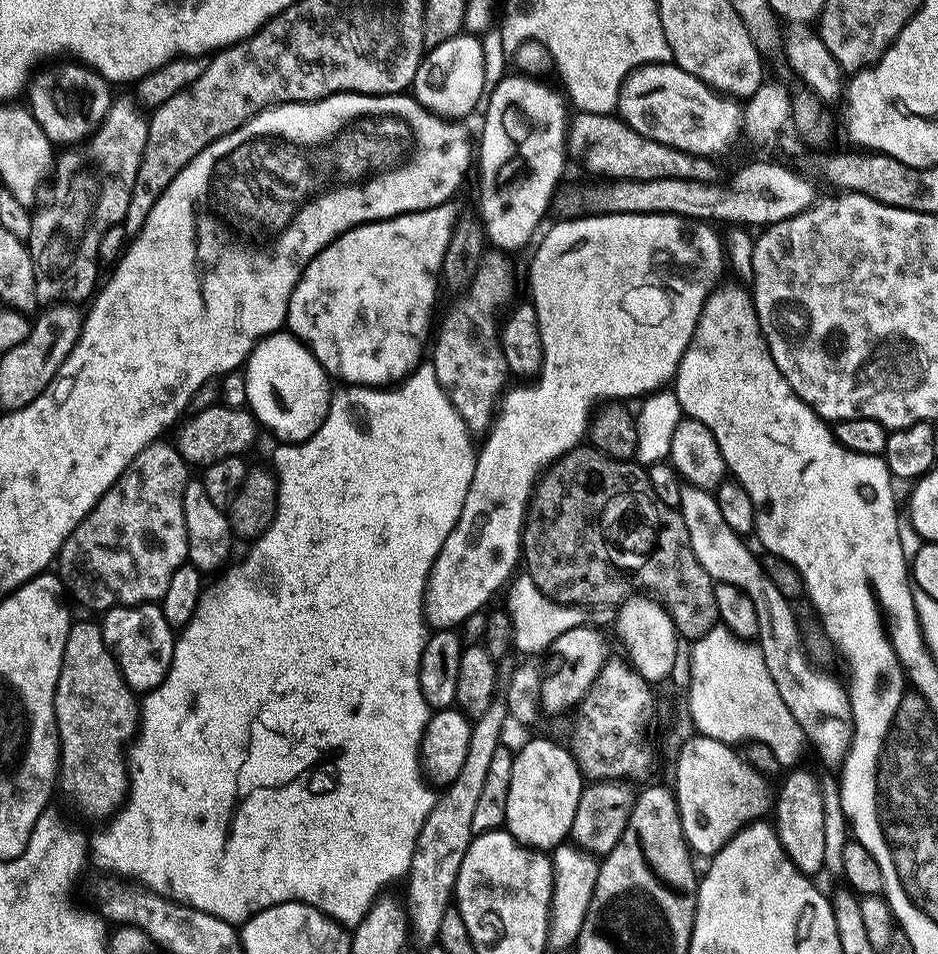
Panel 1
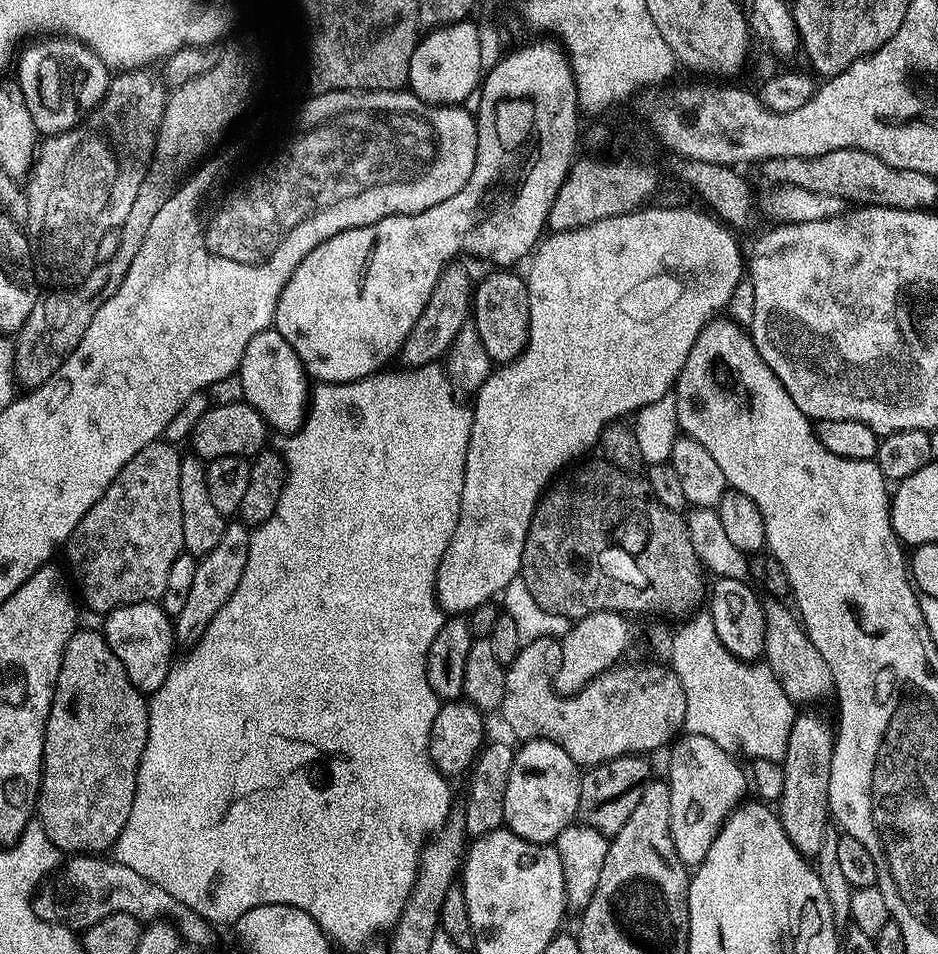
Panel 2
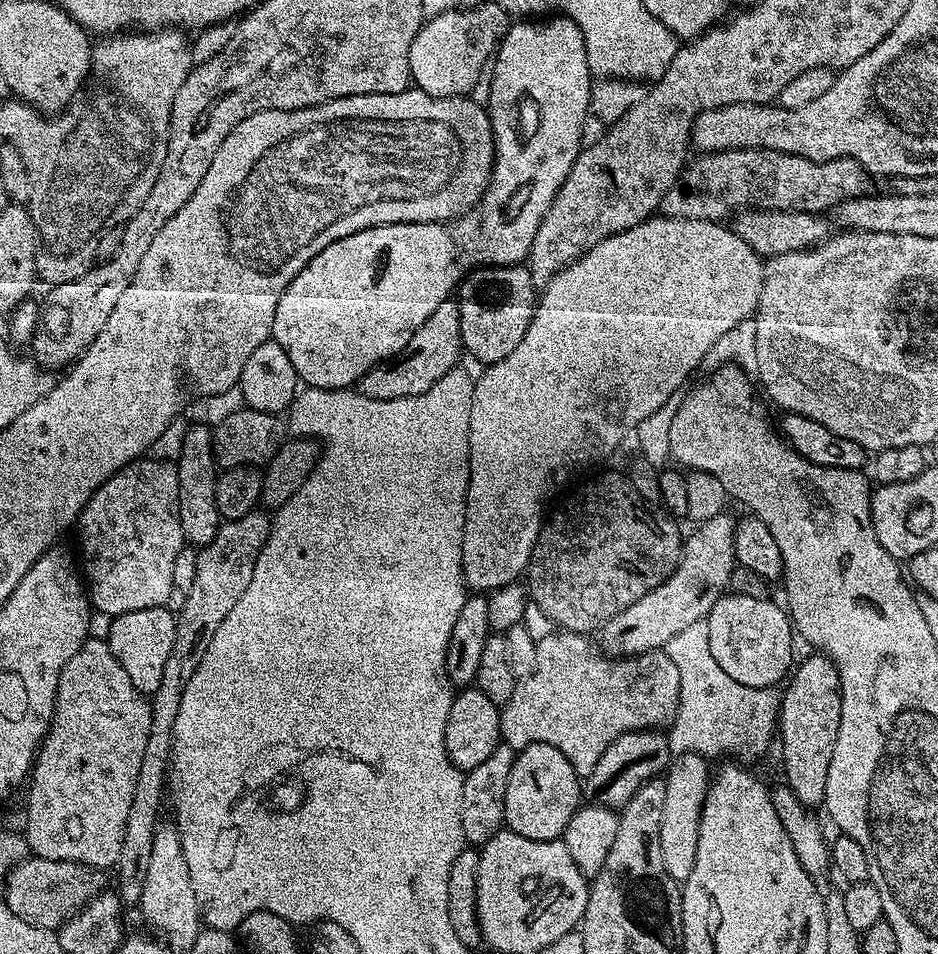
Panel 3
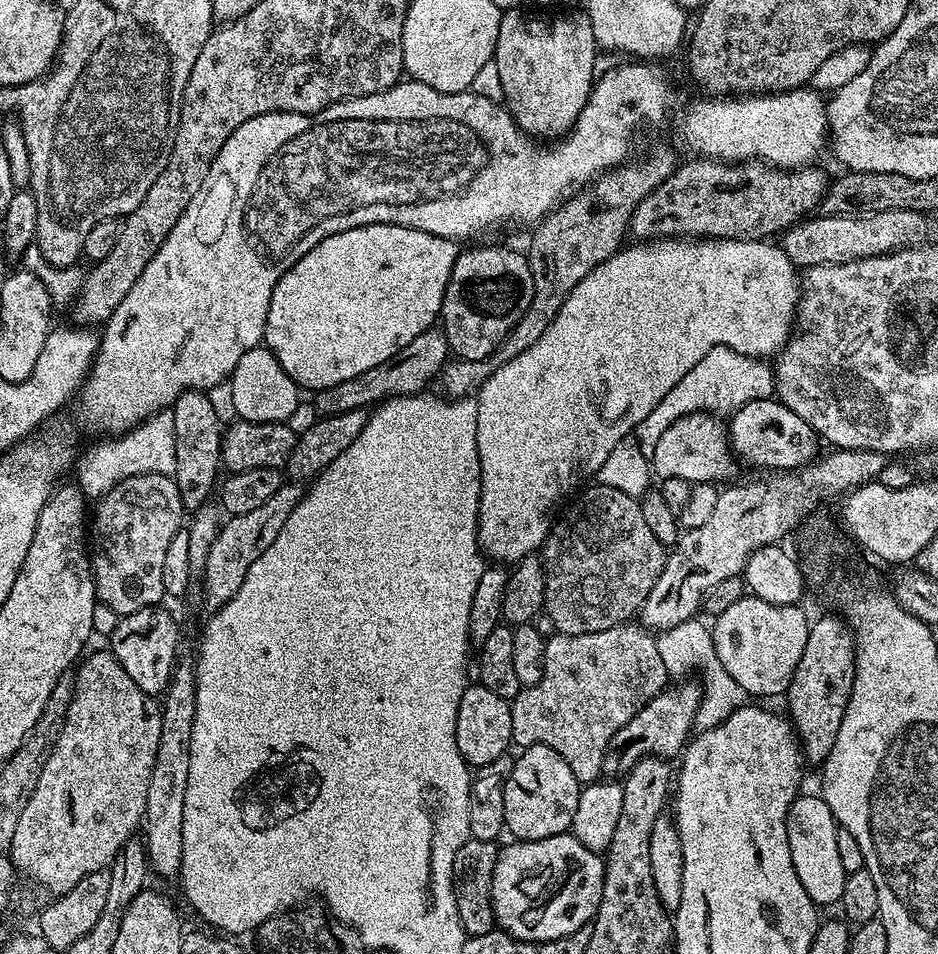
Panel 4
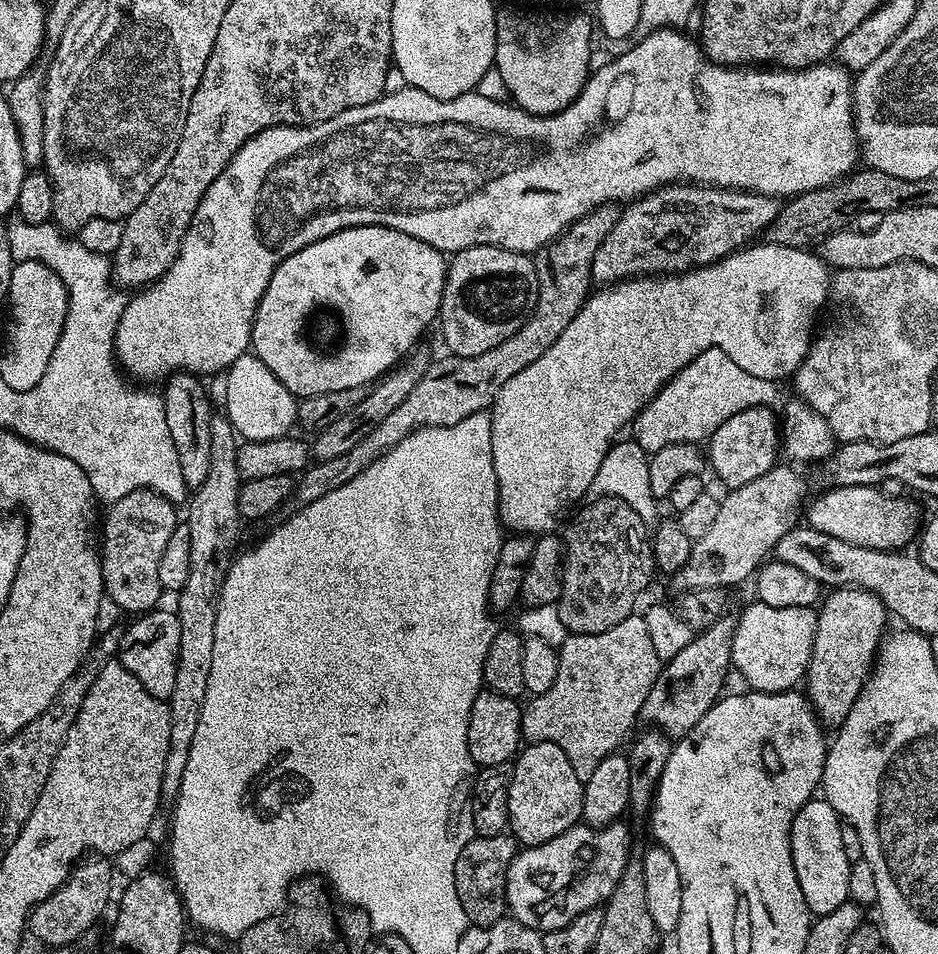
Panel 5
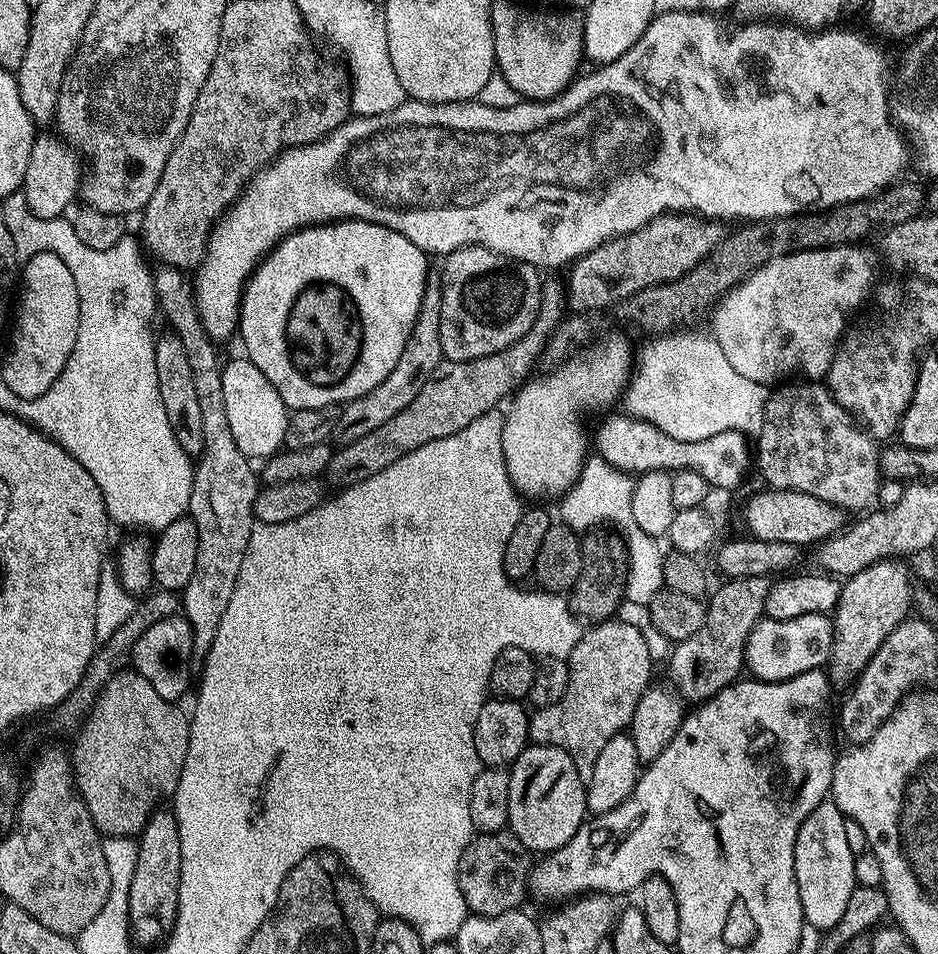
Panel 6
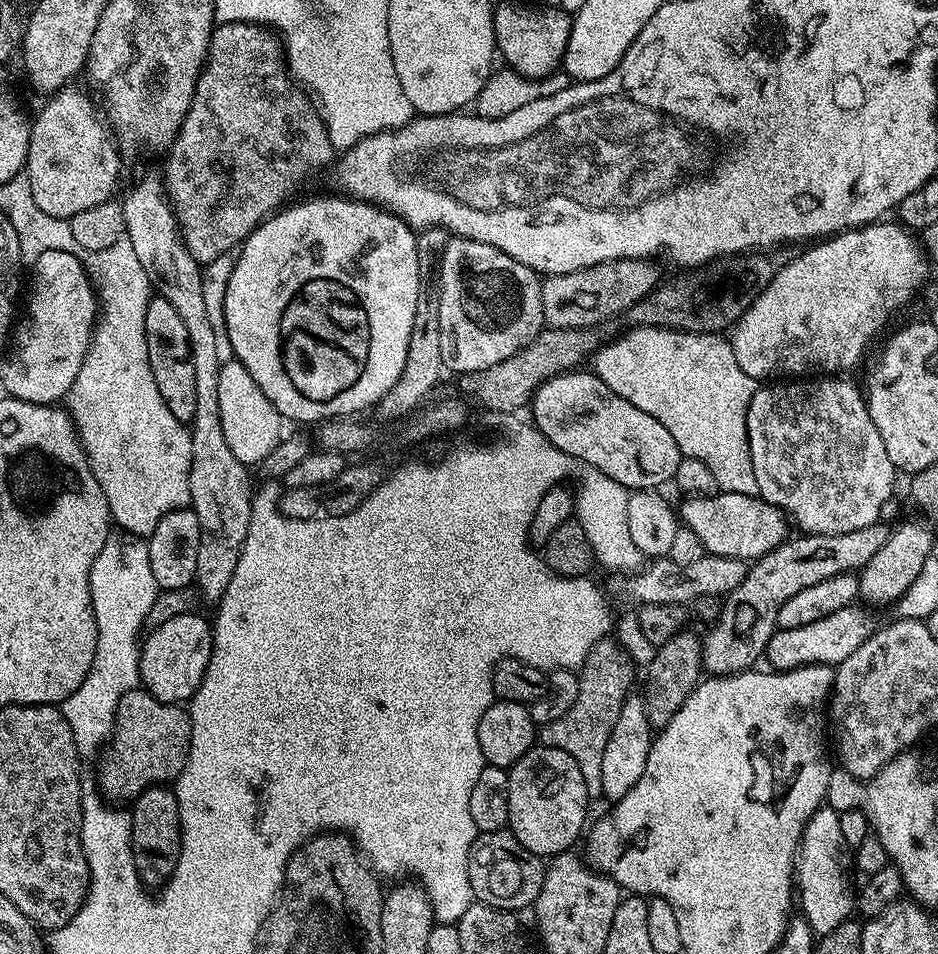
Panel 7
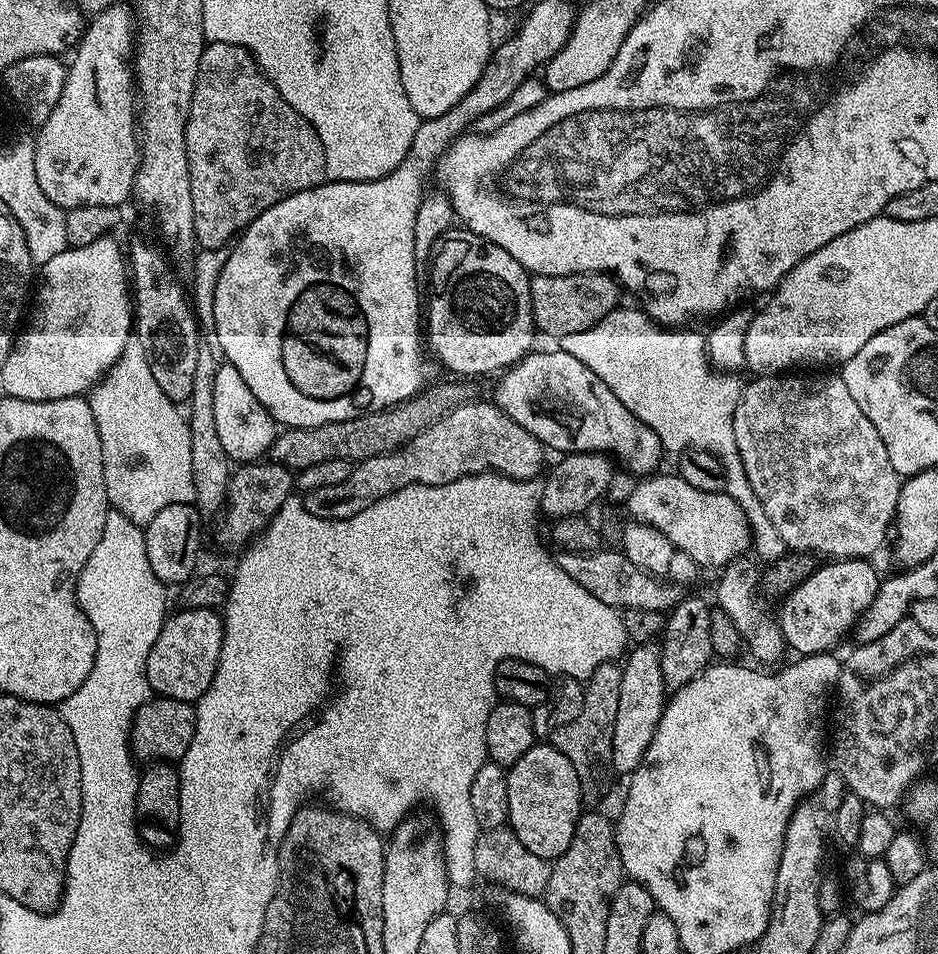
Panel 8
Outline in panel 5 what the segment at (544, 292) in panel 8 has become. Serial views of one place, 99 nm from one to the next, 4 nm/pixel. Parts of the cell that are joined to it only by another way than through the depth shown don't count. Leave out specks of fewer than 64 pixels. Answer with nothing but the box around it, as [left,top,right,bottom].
[593,182,781,286]

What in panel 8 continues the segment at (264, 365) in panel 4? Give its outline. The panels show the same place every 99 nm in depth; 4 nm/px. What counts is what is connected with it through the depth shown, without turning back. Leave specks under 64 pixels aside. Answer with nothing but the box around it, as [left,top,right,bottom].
[214,362,278,462]

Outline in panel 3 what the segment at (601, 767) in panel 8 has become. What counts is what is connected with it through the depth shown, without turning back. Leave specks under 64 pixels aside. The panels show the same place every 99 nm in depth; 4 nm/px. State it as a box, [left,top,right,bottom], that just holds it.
[500,630,680,778]

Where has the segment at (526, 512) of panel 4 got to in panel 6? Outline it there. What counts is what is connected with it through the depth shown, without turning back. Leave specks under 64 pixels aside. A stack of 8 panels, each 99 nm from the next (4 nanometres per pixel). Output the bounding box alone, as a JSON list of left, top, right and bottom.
[502,244,877,502]

